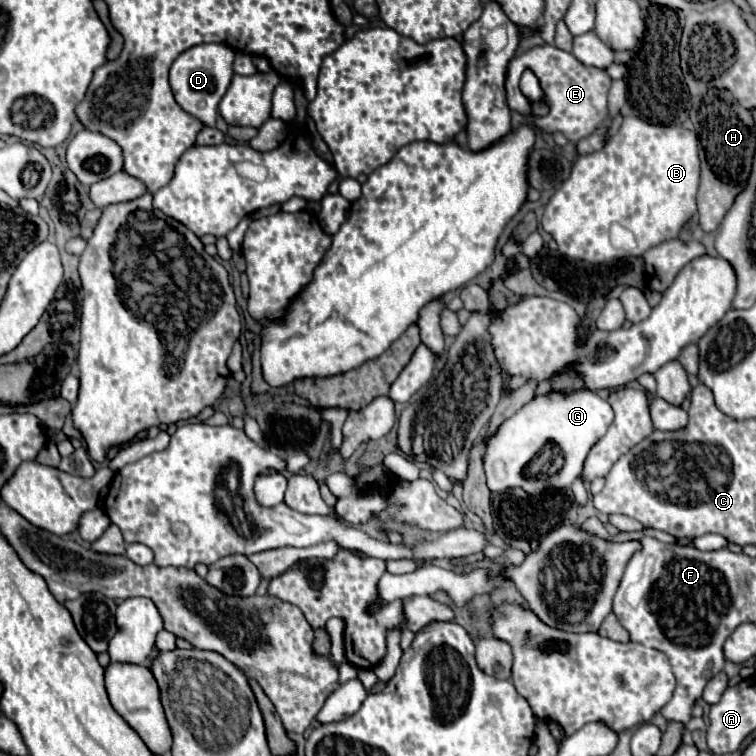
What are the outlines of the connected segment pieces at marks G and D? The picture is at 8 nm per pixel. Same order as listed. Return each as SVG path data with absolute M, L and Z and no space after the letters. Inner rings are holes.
M585 388L569 392L551 390L547 394L531 398L511 418L503 420L497 426L497 430L485 440L485 452L481 456L481 462L489 490L499 494L505 492L507 488L523 488L527 494L535 496L547 488L561 490L571 486L573 480L581 474L583 460L589 448L607 432L611 422L613 422L611 406L597 394L587 392ZM547 440L559 444L565 458L563 468L557 472L557 476L551 476L547 480L525 480L523 466L527 466L533 460L533 456L543 448Z
M197 44L181 52L169 70L169 84L173 90L175 102L187 114L201 120L205 126L213 128L217 122L219 102L233 78L233 56L235 52L225 44Z

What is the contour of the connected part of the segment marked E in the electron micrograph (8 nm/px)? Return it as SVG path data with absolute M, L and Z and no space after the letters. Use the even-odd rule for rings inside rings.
M553 44L535 46L523 52L521 56L513 58L509 62L509 72L507 72L507 82L505 82L507 104L511 110L519 112L521 116L529 120L531 120L531 100L527 100L523 92L519 92L519 80L527 68L531 68L535 76L539 76L539 84L545 94L543 100L547 100L547 108L549 108L547 116L535 116L535 126L539 130L549 132L549 134L563 132L573 144L577 144L579 140L583 140L583 136L589 136L591 132L595 132L595 128L599 128L599 124L603 124L605 100L611 88L611 78L603 68L583 68L583 64L579 64L579 60L571 56L571 52L563 52L561 48Z

